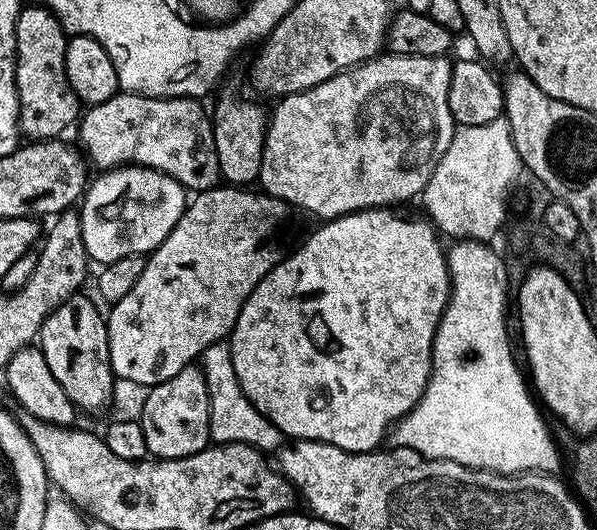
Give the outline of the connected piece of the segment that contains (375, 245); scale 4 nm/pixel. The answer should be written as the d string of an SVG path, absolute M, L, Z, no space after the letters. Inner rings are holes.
M369 207L365 211L355 211L352 215L341 215L337 219L324 222L323 227L319 227L288 259L280 258L272 267L271 272L266 275L262 281L253 289L253 293L249 293L249 297L245 301L245 305L241 309L241 313L237 317L235 327L231 330L229 342L231 344L231 352L233 353L233 373L237 373L237 381L241 385L241 389L245 393L245 397L249 397L249 401L267 418L273 425L277 425L277 429L283 432L284 436L290 437L292 440L312 439L318 443L328 443L329 445L337 445L342 451L373 451L380 446L382 439L386 440L389 435L389 428L398 423L412 411L417 405L417 401L421 401L421 397L425 393L425 385L431 376L431 350L433 349L433 337L437 333L437 325L441 321L443 311L447 308L447 302L451 296L451 274L447 272L447 257L445 254L444 244L439 244L441 240L440 232L436 230L436 226L427 217L414 219L411 215L402 215L402 210L392 209L389 207Z

